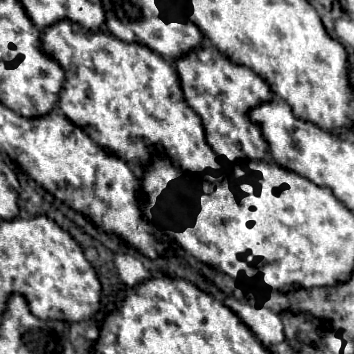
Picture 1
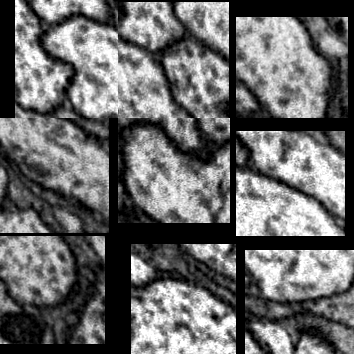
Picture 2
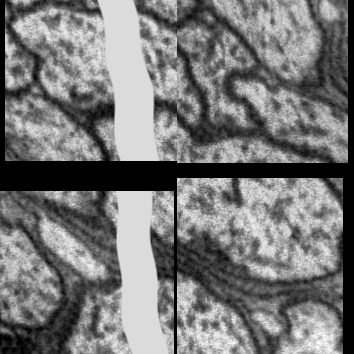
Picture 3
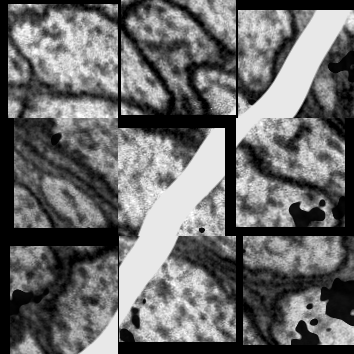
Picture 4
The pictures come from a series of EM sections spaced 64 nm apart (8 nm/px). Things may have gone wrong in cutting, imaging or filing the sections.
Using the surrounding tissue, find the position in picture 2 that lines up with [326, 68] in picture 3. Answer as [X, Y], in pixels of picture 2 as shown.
[322, 100]

